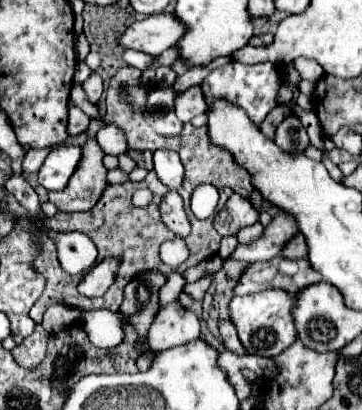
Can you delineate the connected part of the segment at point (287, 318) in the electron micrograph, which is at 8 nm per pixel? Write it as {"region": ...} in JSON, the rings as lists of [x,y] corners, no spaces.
{"region":[[[267,290],[247,296],[235,296],[231,300],[231,322],[237,326],[239,340],[243,342],[249,354],[259,354],[265,358],[273,358],[289,348],[297,340],[293,308],[297,298],[289,296],[285,290]]]}

